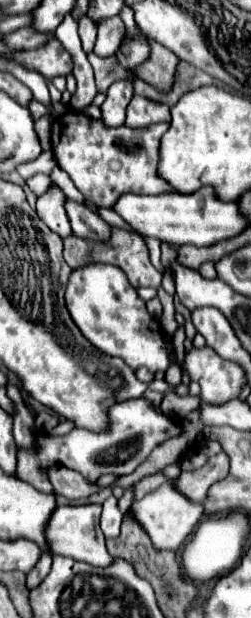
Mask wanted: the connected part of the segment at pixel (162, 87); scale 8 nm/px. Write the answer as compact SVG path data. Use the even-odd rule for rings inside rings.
M147 37L151 43L151 55L147 63L141 63L135 69L135 77L155 87L159 93L171 91L171 83L175 83L175 71L179 65L179 57L171 51L167 51L161 43L155 43L151 37Z

